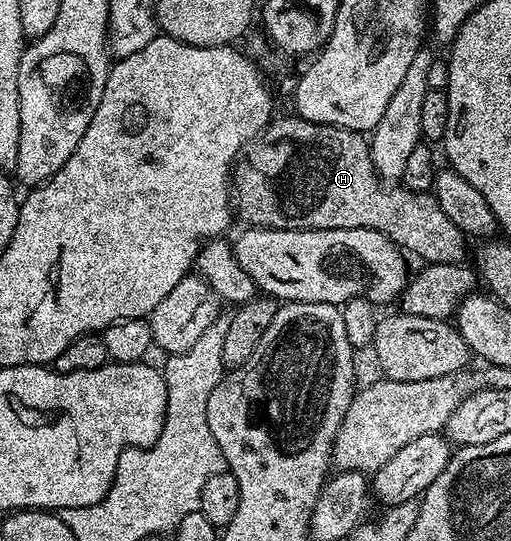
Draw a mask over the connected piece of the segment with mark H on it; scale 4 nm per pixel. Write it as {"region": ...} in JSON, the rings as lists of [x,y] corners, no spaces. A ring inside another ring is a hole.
{"region":[[[290,114],[280,120],[274,118],[269,121],[264,132],[248,145],[247,151],[243,158],[238,159],[231,173],[231,188],[235,193],[235,212],[238,217],[241,216],[246,221],[246,225],[255,228],[274,228],[275,230],[339,230],[340,228],[370,228],[376,232],[382,232],[386,238],[398,248],[406,253],[414,252],[419,259],[425,260],[426,265],[431,264],[465,264],[465,243],[467,237],[464,232],[459,230],[459,226],[455,226],[455,222],[451,222],[447,218],[447,214],[443,214],[443,210],[439,206],[439,202],[432,194],[427,192],[413,192],[404,186],[386,186],[382,177],[377,171],[377,167],[373,165],[373,159],[369,153],[369,140],[360,132],[352,132],[346,128],[339,126],[331,126],[330,124],[316,124],[310,120],[304,120],[302,116]]]}

